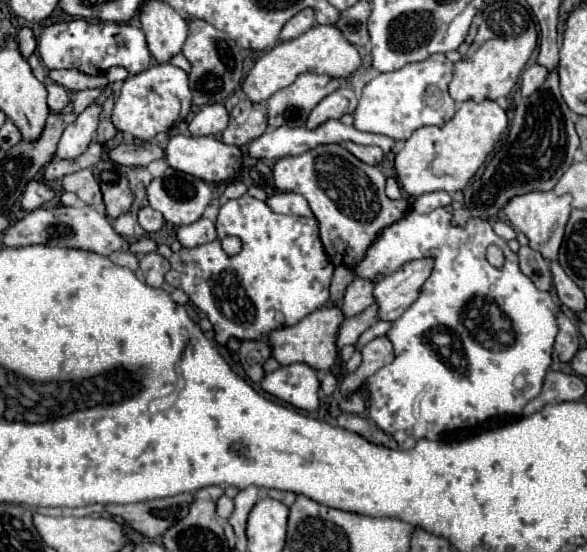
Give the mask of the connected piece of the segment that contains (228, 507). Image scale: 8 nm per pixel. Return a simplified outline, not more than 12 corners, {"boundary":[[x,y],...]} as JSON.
{"boundary":[[223,495],[217,501],[217,513],[228,519],[234,511],[232,499]]}

